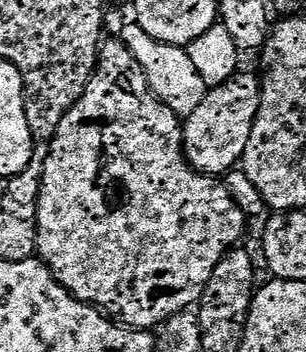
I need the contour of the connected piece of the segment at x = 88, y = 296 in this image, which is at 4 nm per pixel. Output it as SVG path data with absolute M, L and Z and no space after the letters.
M120 39L107 40L98 50L98 65L86 84L83 97L60 121L59 129L51 139L47 161L44 163L42 182L39 185L37 256L42 264L50 269L51 276L77 301L102 310L103 313L116 319L117 324L125 325L128 329L154 331L157 330L157 325L172 320L189 305L190 308L197 306L204 295L204 287L208 287L208 279L212 279L212 271L216 271L220 259L224 259L227 253L241 242L238 240L246 233L248 218L229 197L223 182L197 173L186 162L186 154L182 151L182 126L180 118L150 92L150 84L146 81L140 63L136 63L126 45Z

